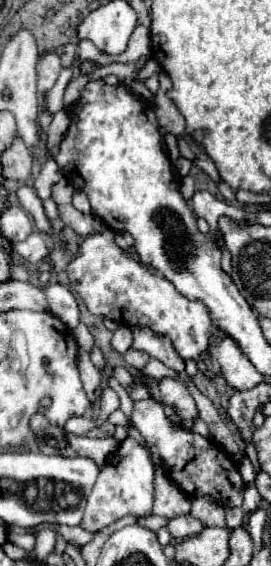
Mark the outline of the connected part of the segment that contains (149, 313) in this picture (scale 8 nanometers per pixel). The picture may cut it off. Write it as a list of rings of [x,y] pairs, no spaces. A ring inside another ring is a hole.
[[[103,229],[101,233],[85,237],[79,245],[79,253],[67,263],[65,271],[73,289],[81,295],[83,303],[93,315],[127,323],[125,313],[137,311],[137,325],[149,327],[155,335],[169,337],[181,359],[205,359],[211,333],[207,307],[201,301],[187,299],[171,281],[129,257],[115,243],[115,233],[111,229]]]

